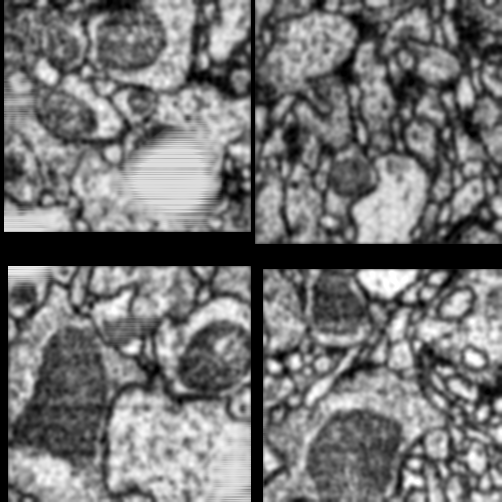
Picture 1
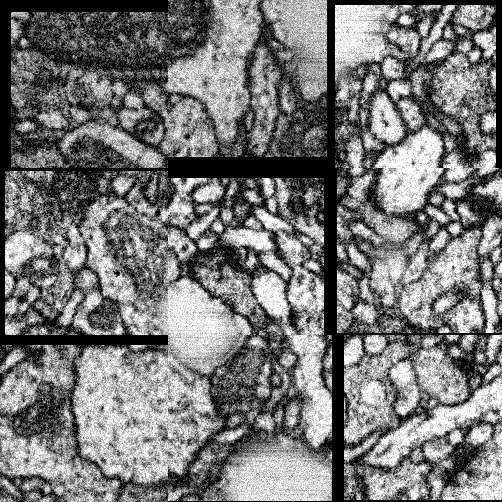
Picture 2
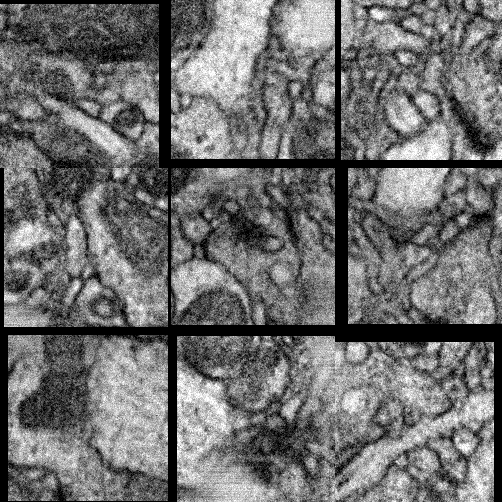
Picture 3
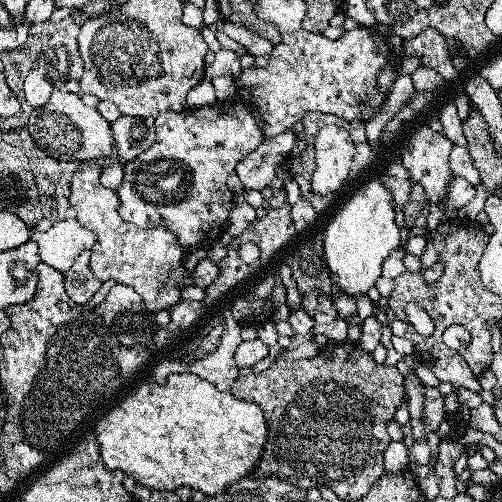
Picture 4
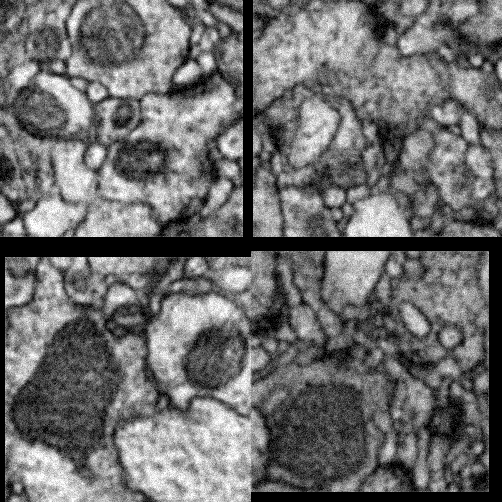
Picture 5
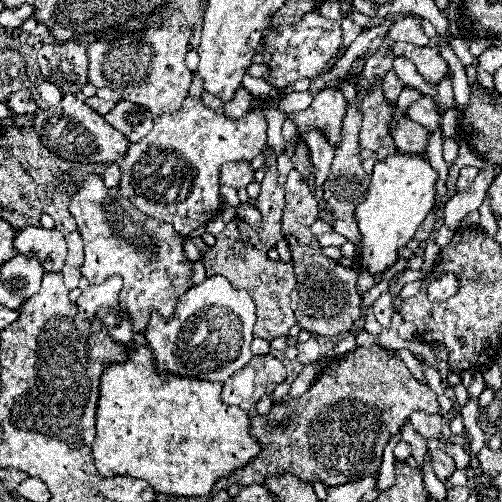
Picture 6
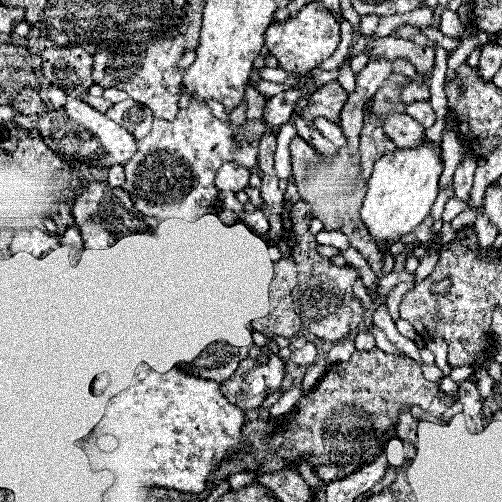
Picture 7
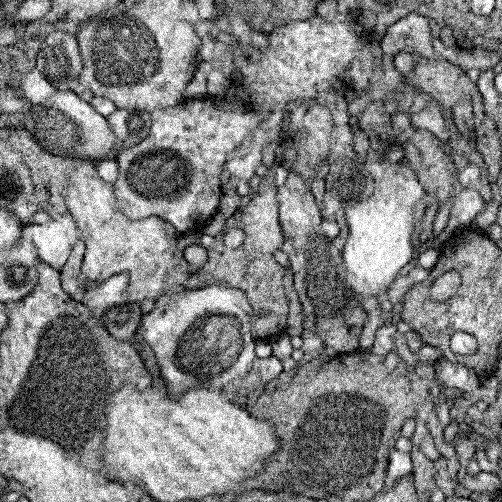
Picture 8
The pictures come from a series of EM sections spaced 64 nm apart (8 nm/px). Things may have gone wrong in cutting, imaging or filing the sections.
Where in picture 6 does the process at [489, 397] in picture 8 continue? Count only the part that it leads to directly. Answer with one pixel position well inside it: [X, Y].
[492, 374]

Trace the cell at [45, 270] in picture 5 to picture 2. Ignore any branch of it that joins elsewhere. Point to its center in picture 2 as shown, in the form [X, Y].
[28, 429]

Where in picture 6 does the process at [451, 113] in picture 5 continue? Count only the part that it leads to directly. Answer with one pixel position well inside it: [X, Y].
[423, 111]

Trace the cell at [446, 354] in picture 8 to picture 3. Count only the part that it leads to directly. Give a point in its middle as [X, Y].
[462, 287]

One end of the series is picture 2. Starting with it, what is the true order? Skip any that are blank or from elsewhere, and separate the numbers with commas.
2, 3, 7, 6, 1, 8, 4, 5

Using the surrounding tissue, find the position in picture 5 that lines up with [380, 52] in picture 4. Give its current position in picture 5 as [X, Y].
[367, 22]

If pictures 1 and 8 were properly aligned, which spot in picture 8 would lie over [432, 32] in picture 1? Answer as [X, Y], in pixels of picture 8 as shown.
[429, 39]

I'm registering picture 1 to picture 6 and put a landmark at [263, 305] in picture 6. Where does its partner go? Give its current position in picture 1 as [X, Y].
[275, 322]

